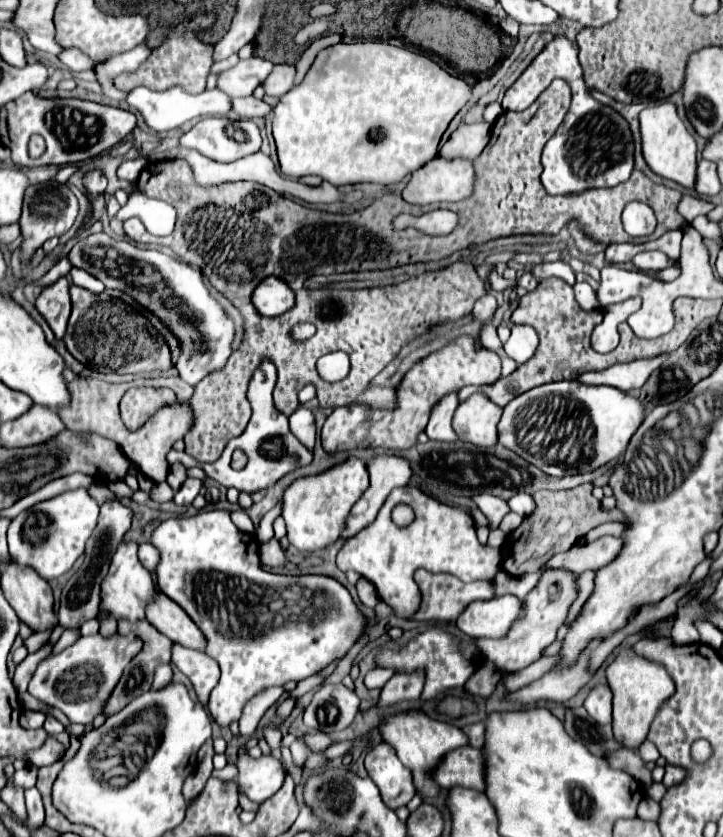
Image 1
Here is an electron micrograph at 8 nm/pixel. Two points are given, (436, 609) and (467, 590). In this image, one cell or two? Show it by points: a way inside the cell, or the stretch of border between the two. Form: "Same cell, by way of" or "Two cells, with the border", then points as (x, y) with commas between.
Same cell, by way of (439, 613)

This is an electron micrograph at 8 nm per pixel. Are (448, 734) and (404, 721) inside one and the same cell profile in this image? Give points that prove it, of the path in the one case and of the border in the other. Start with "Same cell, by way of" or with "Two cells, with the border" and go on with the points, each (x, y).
Same cell, by way of (415, 720)

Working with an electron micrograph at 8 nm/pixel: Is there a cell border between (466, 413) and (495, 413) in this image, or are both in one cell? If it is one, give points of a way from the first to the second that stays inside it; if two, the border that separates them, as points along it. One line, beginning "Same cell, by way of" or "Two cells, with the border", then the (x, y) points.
Same cell, by way of (480, 415)

